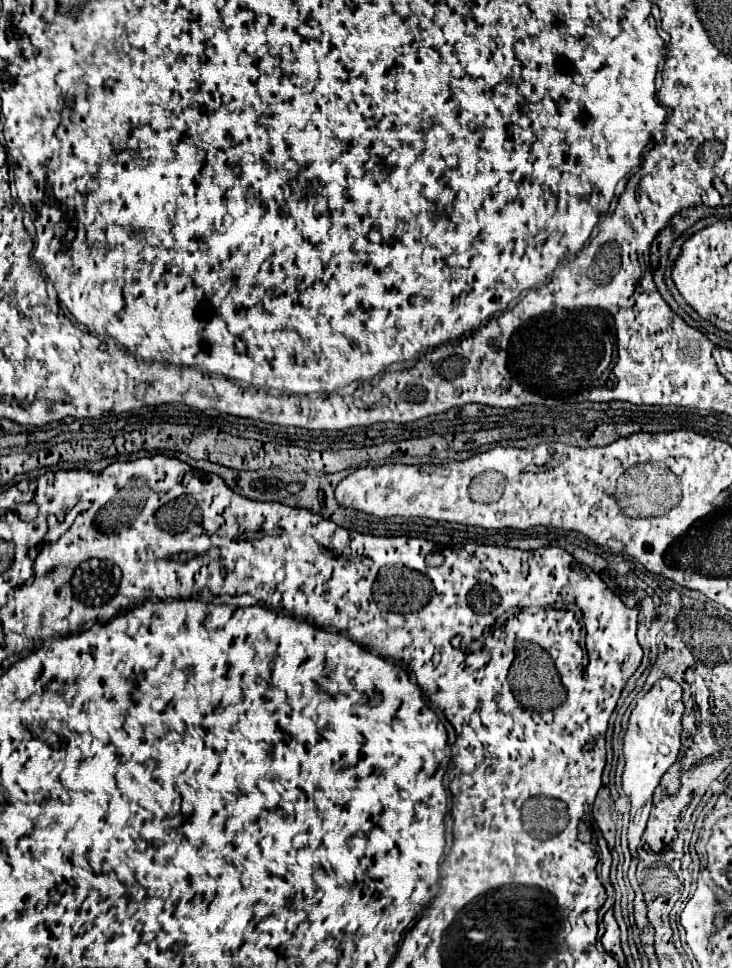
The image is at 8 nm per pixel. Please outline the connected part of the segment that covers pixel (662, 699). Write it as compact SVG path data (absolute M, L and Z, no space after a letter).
M661 678L659 682L653 684L653 688L637 700L635 710L631 712L625 740L623 740L623 756L625 756L625 772L623 772L623 790L631 800L631 822L629 822L629 850L633 854L631 868L628 869L627 876L633 890L635 890L635 922L637 926L647 926L647 908L643 902L643 894L639 890L639 884L635 880L635 868L637 868L637 846L641 840L641 834L645 832L645 824L649 818L651 810L651 798L655 788L659 786L661 776L669 770L669 766L677 760L679 756L679 738L681 738L681 716L685 712L683 706L683 690L681 686L671 680L671 678Z

